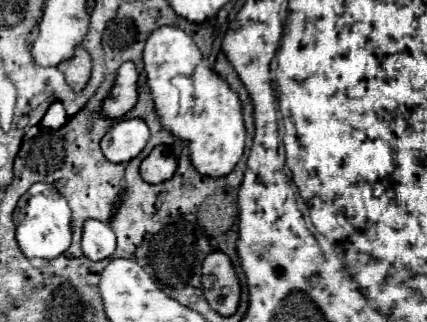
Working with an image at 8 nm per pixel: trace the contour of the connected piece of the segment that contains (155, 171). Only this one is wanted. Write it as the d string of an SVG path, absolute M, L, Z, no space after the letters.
M156 146L140 164L140 174L150 184L160 184L170 180L176 172L176 158L168 146Z

